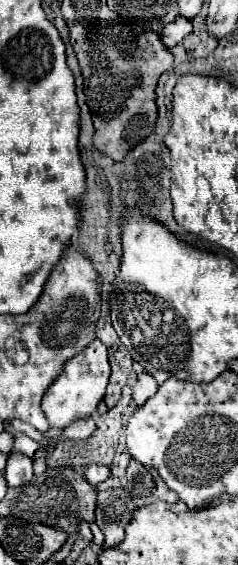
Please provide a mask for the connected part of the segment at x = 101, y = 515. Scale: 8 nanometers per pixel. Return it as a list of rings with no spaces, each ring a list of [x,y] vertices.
[[[117,487],[97,495],[97,509],[95,509],[95,523],[101,527],[105,535],[105,545],[113,547],[119,545],[125,537],[125,525],[133,517],[133,501],[127,489]]]

